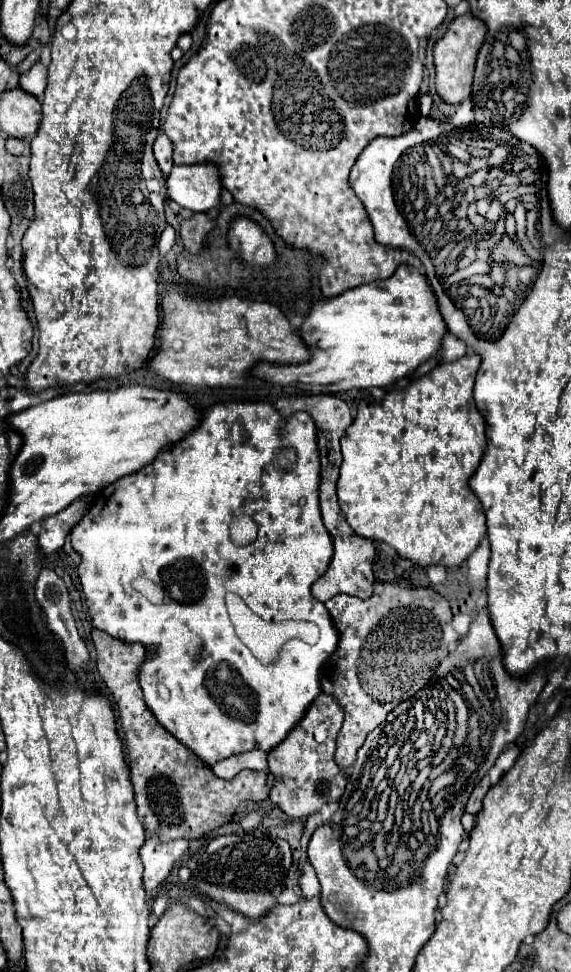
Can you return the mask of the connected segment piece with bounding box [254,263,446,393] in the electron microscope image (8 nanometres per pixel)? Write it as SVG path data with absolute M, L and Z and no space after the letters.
M402 263L390 279L356 287L336 299L326 299L322 311L320 303L314 303L300 331L300 337L314 351L308 363L262 363L254 369L254 375L284 387L290 385L322 393L386 387L392 381L414 373L422 363L434 357L444 333L446 321L428 277L416 267Z

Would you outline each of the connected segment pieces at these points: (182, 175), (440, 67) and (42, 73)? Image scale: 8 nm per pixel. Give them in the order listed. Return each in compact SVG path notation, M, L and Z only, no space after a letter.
M212 161L196 165L174 165L168 179L168 197L180 207L192 211L208 211L220 205L222 179L218 165Z
M470 13L456 17L448 31L436 41L434 45L434 65L436 65L436 91L442 101L458 105L466 101L472 93L472 75L474 75L474 63L478 49L482 47L486 37L486 25L472 17Z
M38 61L38 63L34 63L34 65L30 67L30 71L22 73L22 77L20 77L20 87L26 89L28 93L36 95L38 99L42 99L44 87L46 87L46 65L44 65L42 61Z

